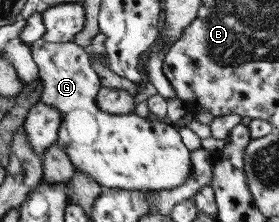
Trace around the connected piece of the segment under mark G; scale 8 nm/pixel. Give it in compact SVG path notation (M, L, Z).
M36 40L30 47L43 82L40 101L61 112L56 144L66 152L71 163L106 190L170 190L184 184L193 171L191 151L184 145L179 129L164 119L103 113L96 104L101 78L94 70L85 47L67 43Z

